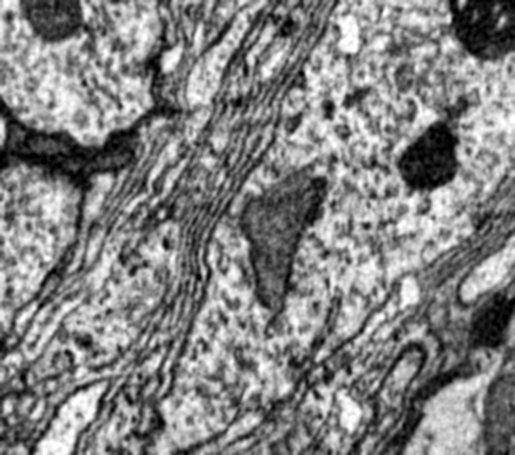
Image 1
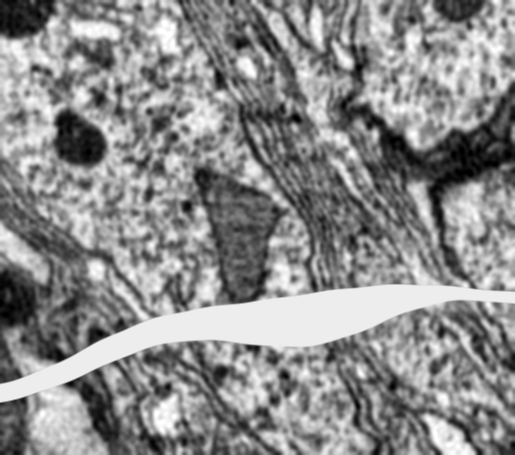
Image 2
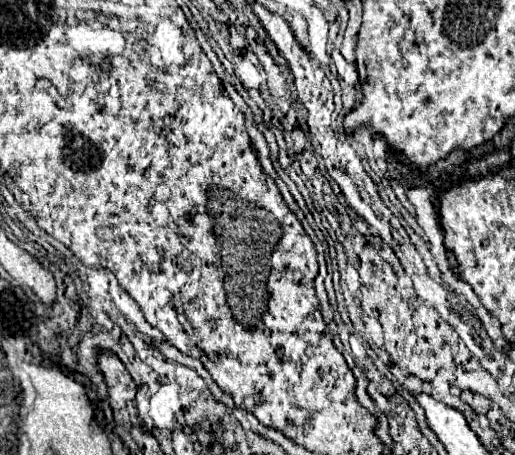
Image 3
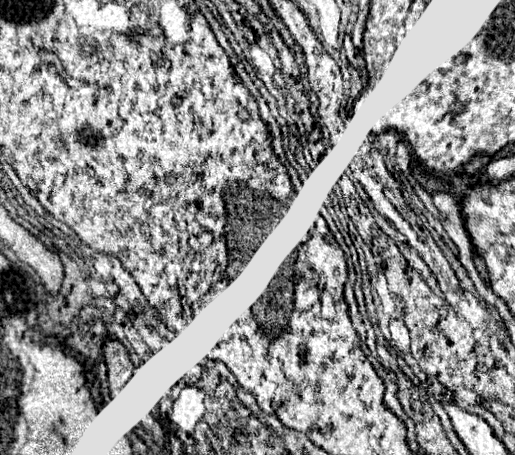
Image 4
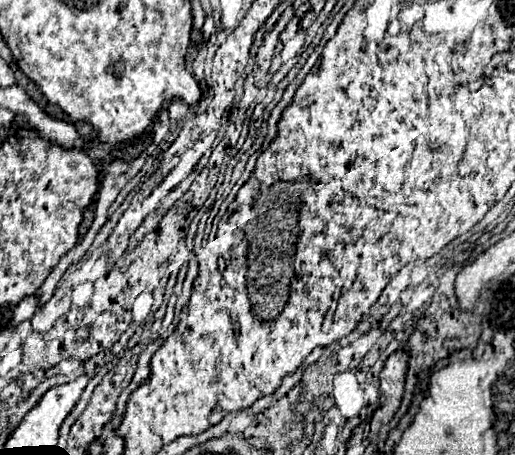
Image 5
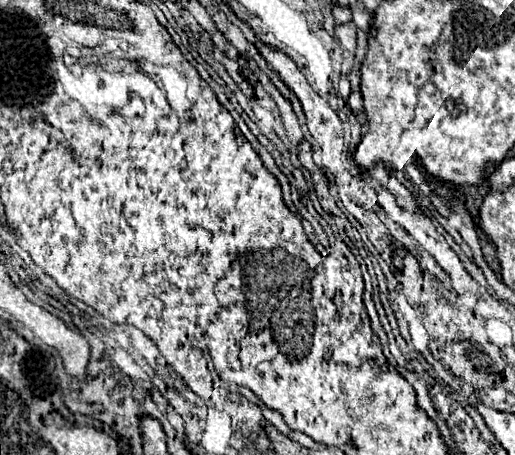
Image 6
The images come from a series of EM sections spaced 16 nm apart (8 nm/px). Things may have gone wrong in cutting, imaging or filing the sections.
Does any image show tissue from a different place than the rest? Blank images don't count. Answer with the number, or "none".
none

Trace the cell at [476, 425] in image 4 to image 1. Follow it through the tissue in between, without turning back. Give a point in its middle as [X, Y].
[55, 446]

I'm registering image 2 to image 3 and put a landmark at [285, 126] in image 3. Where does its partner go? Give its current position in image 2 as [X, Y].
[283, 116]

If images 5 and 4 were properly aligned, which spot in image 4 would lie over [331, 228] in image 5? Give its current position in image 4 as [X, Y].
[194, 228]

